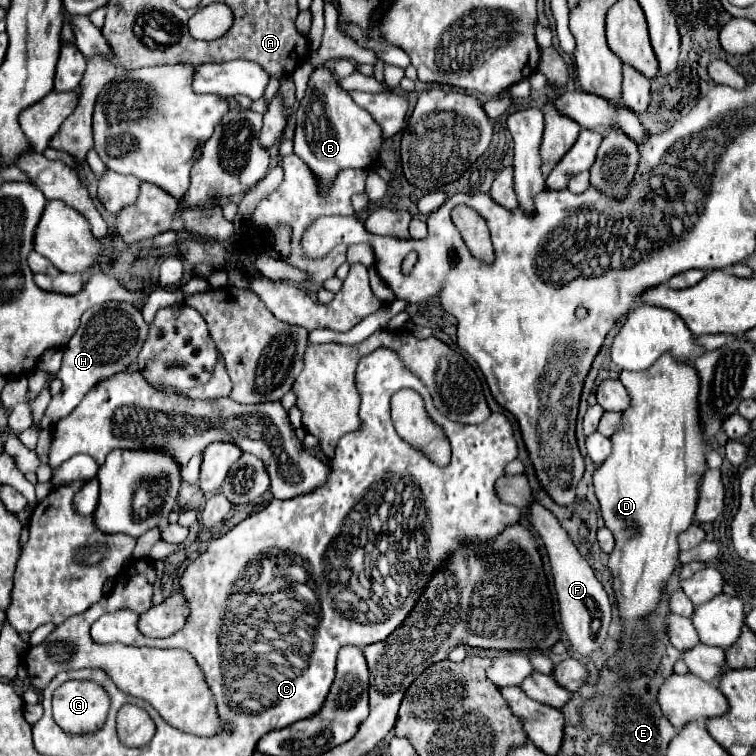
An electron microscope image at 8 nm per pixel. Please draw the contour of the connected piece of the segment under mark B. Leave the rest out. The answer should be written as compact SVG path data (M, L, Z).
M315 68L309 78L305 98L295 112L295 154L317 174L321 186L327 188L335 174L343 168L371 166L383 144L383 132L367 110L357 106L345 92L329 68Z

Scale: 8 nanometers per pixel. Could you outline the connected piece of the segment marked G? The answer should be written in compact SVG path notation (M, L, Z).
M65 682L54 691L53 714L67 732L95 732L109 710L107 692L91 682Z

